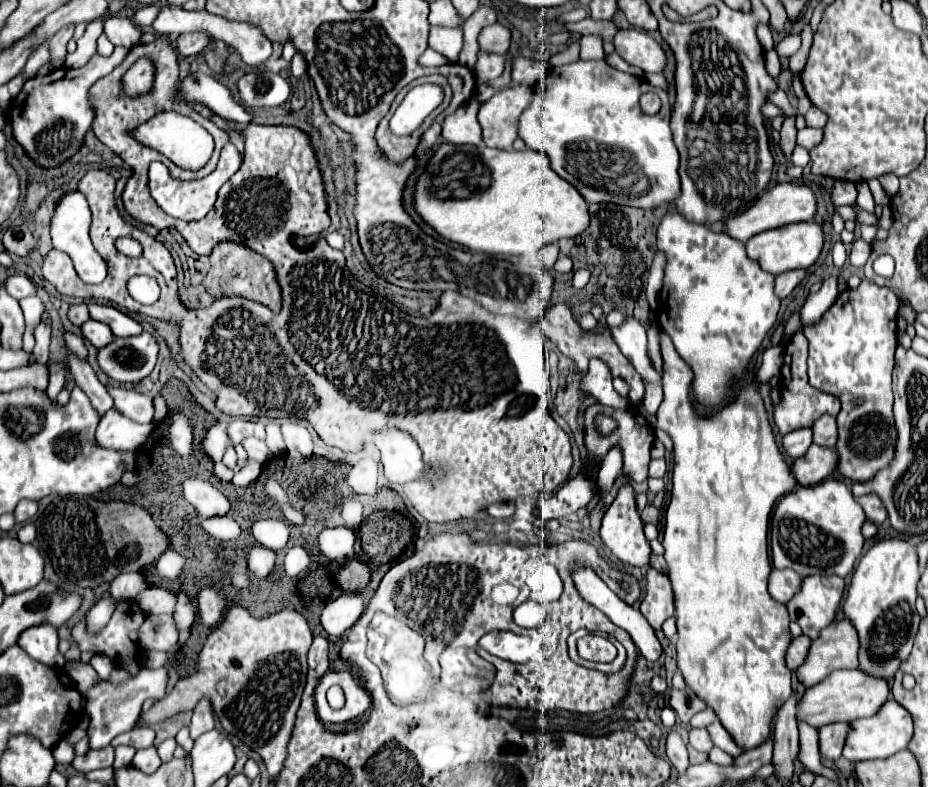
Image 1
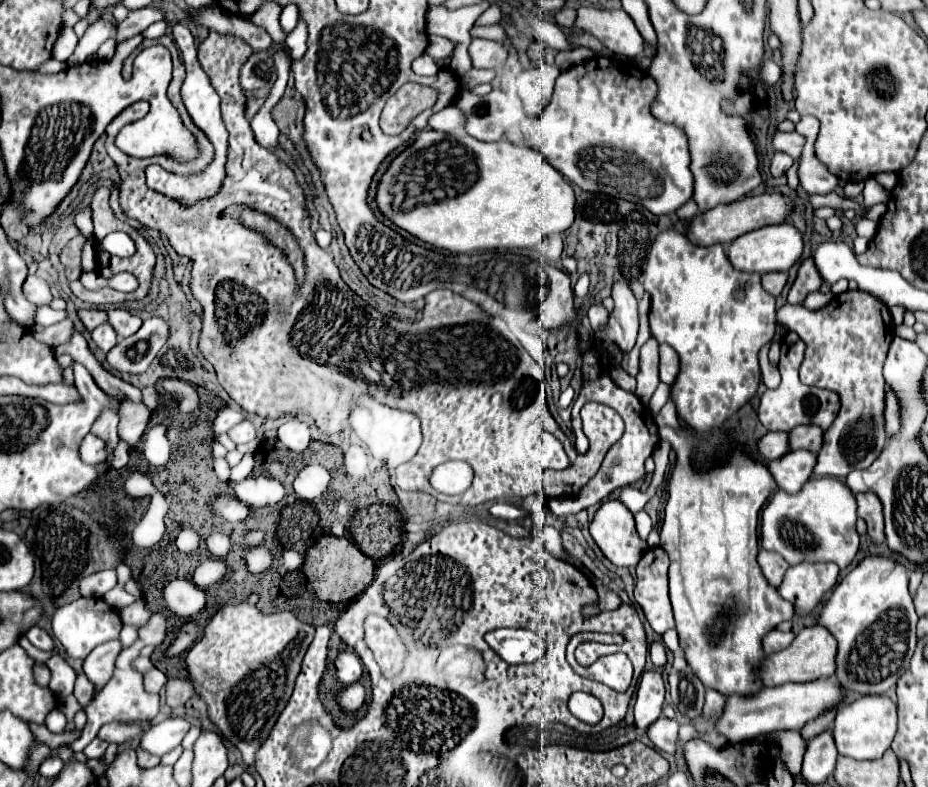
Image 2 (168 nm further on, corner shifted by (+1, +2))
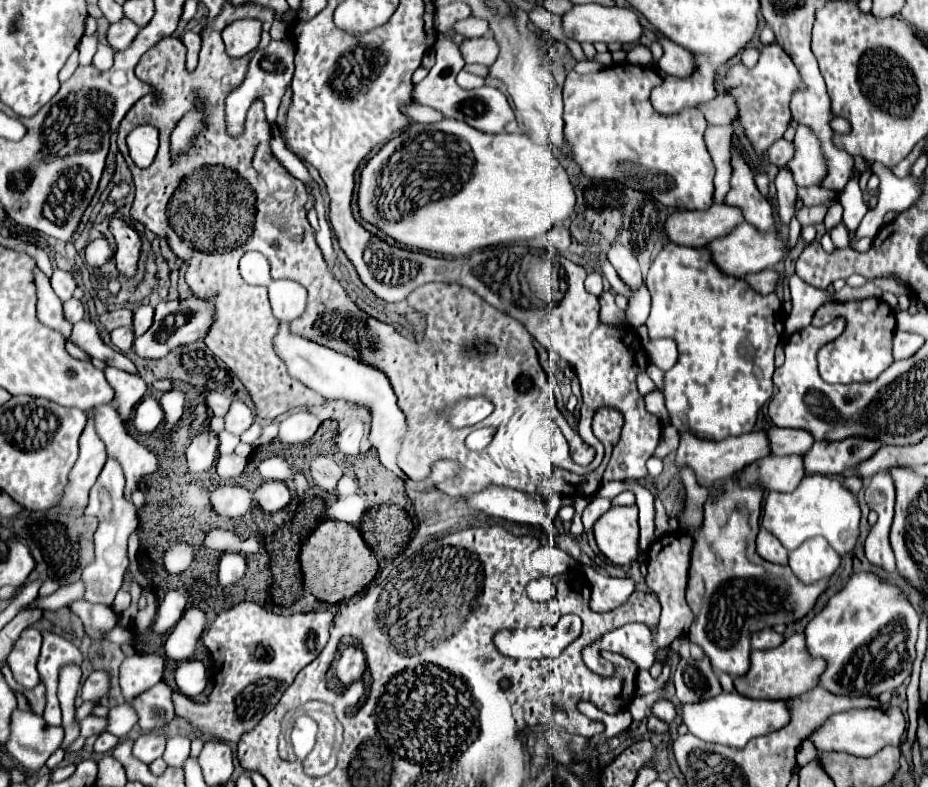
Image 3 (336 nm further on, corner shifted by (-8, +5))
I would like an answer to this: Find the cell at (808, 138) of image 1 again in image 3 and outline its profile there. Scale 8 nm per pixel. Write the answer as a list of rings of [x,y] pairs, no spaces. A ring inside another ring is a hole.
[[[780,138],[772,144],[772,148],[768,148],[768,158],[774,166],[784,166],[790,162],[790,156],[794,156],[794,142]]]

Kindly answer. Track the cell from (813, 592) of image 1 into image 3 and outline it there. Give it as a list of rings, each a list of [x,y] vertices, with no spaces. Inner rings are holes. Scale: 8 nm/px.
[[[822,538],[806,540],[800,548],[790,552],[790,568],[804,584],[830,578],[840,568],[840,556]]]

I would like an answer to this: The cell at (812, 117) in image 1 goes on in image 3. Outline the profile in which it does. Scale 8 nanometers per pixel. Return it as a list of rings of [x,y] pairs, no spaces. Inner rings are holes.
[[[796,128],[794,136],[796,154],[788,162],[798,186],[820,186],[822,176],[826,176],[826,158],[822,156],[822,144],[810,128]]]

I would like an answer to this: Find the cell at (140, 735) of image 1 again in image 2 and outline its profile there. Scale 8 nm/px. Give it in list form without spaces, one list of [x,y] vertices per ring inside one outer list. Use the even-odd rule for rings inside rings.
[[[107,723],[99,729],[99,739],[105,739],[107,743],[125,743],[127,739],[141,735],[141,725],[125,725],[125,723]]]

